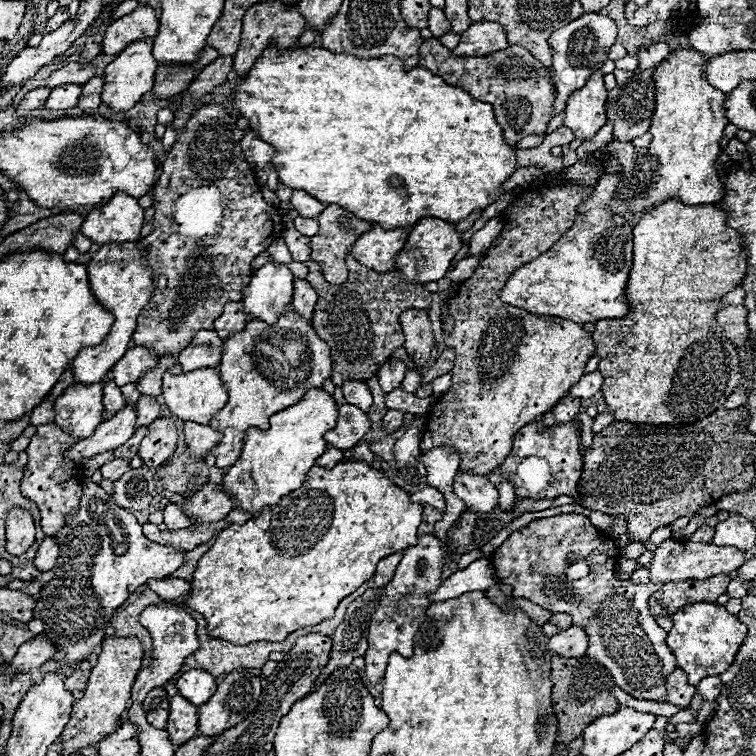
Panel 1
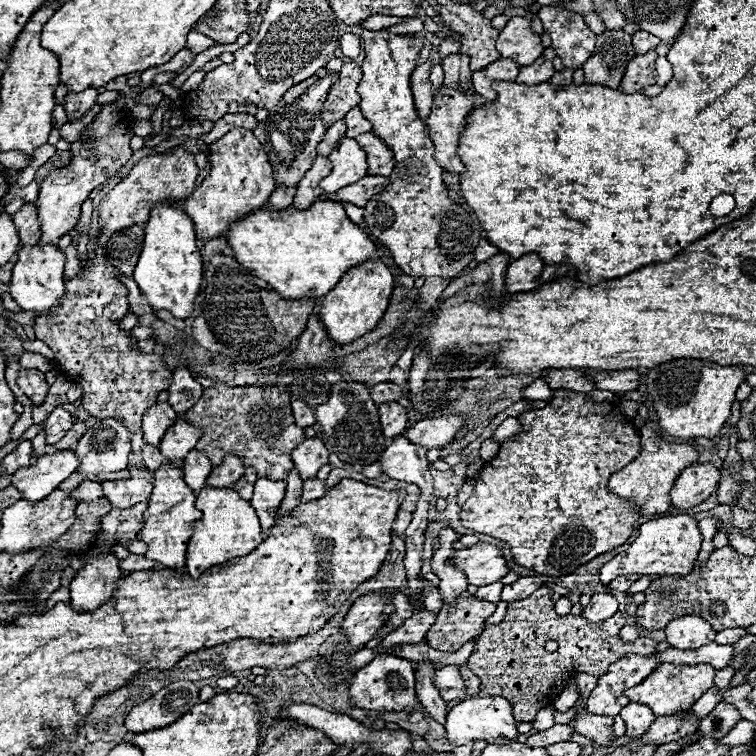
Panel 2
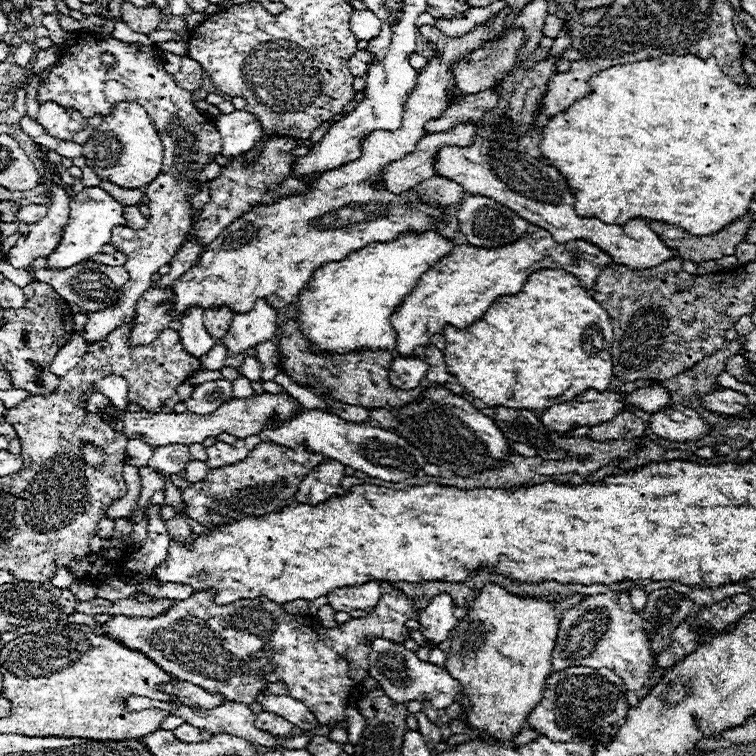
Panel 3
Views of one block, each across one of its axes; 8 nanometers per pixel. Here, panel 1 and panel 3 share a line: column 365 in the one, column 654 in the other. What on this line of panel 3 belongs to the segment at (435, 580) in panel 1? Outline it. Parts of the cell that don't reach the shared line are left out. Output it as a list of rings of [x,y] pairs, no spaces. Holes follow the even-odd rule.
[[[608,592],[588,596],[562,614],[552,654],[552,670],[556,672],[568,666],[610,668],[624,680],[628,690],[640,690],[648,682],[650,674],[656,670],[652,666],[654,658],[656,654],[650,652],[650,640],[644,630],[644,620],[642,616],[634,614],[630,606],[630,596]]]

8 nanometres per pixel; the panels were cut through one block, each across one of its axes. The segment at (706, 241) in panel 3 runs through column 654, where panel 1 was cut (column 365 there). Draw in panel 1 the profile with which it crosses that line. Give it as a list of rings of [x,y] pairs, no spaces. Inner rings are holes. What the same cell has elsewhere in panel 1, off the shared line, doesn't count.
[[[330,204],[328,208],[324,208],[324,212],[318,216],[318,224],[320,224],[320,230],[316,236],[312,236],[312,242],[310,242],[310,246],[312,246],[310,258],[320,264],[322,272],[330,284],[342,284],[348,278],[346,256],[350,254],[350,250],[352,250],[354,242],[360,238],[360,234],[370,230],[372,224],[356,218],[352,212],[336,206],[336,204]]]

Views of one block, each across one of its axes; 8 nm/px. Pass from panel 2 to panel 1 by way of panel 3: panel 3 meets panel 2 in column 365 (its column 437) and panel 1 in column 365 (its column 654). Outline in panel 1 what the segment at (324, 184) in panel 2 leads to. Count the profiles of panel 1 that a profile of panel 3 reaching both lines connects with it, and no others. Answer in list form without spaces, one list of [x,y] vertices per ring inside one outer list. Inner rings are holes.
[[[372,226],[370,232],[362,234],[352,254],[372,270],[392,270],[398,252],[406,246],[410,230],[396,228],[396,230],[384,230],[382,226]]]

